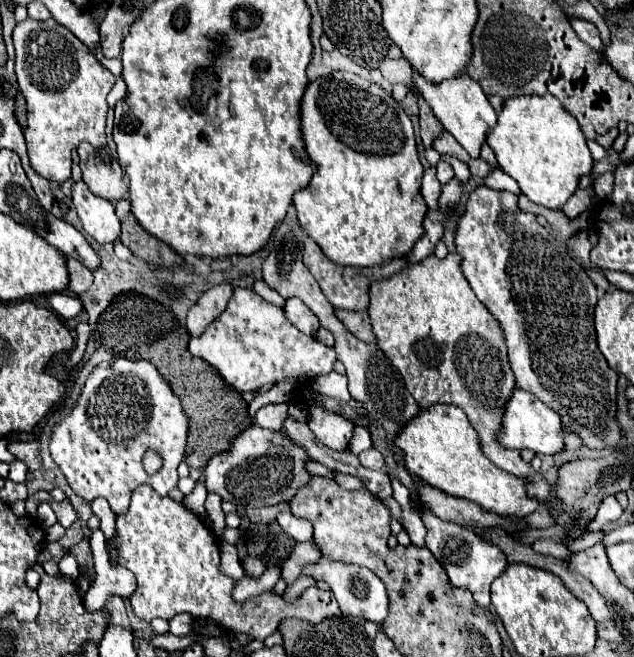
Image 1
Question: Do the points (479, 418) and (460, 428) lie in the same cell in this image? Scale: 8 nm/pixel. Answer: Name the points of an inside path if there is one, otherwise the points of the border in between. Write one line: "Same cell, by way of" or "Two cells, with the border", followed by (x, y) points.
Two cells, with the border (420, 410), (430, 409), (438, 404), (454, 405), (462, 409), (465, 415), (467, 415), (469, 423), (479, 434), (483, 451), (501, 469)

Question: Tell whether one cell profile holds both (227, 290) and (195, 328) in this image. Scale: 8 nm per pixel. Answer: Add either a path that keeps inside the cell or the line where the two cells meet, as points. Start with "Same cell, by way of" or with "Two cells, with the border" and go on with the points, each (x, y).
Same cell, by way of (210, 301)

